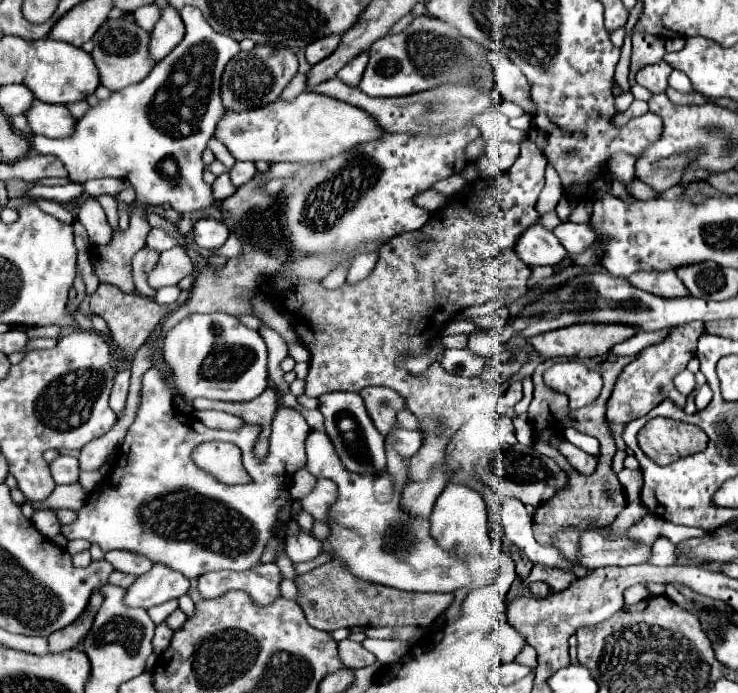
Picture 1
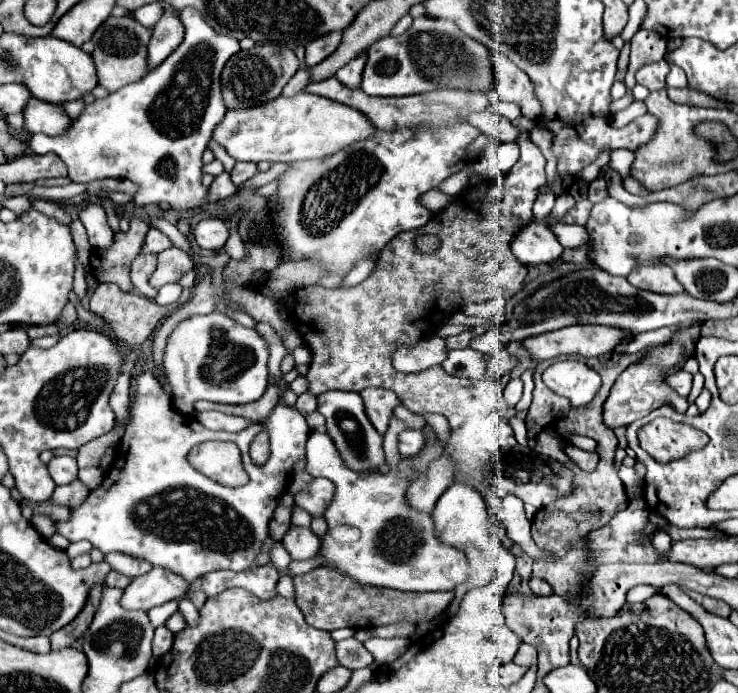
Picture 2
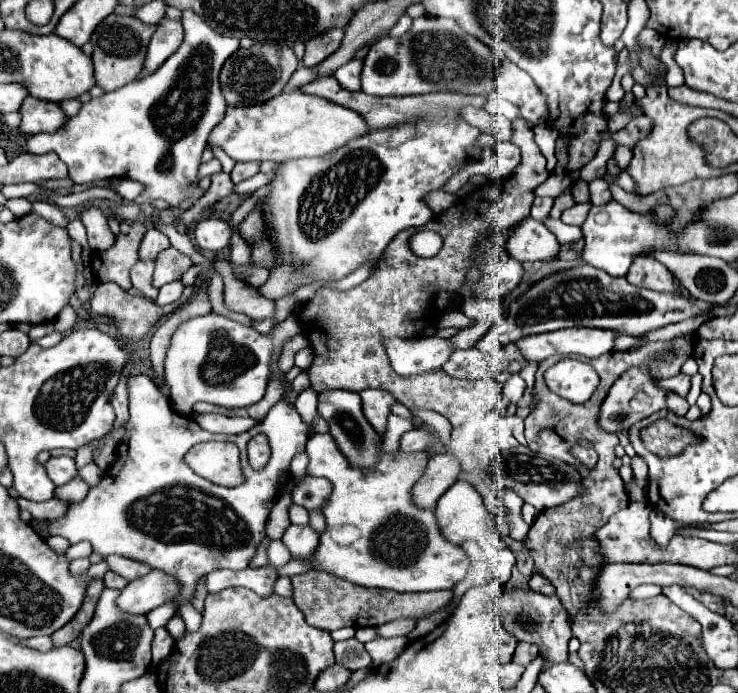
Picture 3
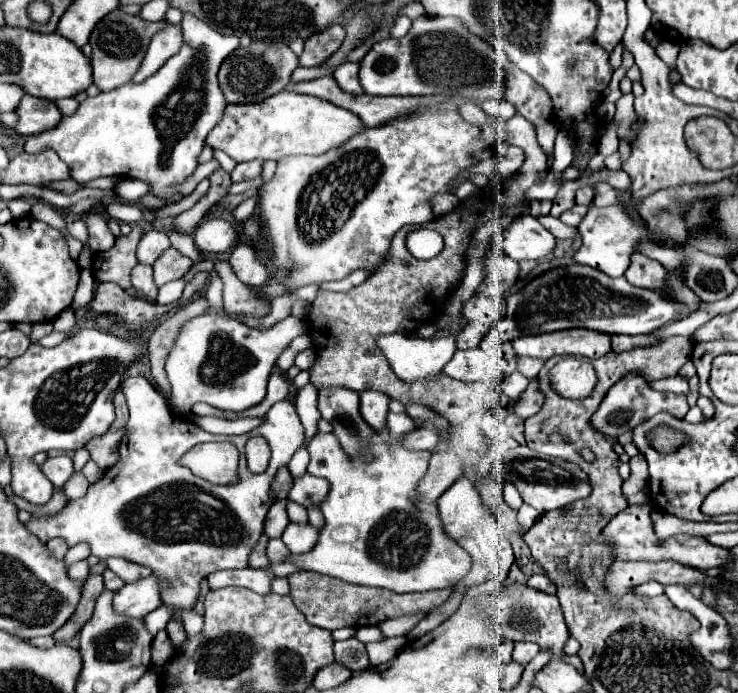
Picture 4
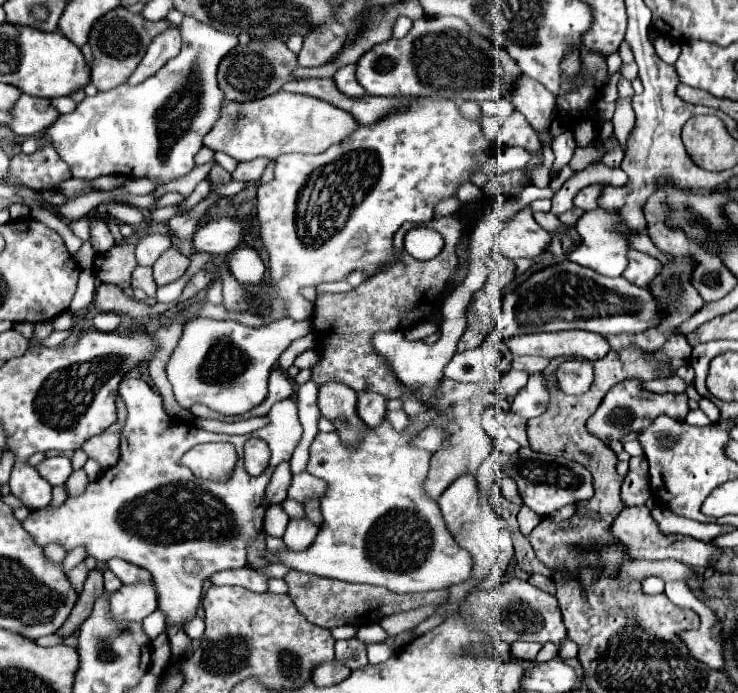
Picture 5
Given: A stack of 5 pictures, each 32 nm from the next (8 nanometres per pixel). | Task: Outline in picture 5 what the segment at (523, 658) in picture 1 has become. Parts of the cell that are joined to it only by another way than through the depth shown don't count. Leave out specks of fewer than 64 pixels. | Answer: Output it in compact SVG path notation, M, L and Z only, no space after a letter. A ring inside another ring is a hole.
M514 642L512 644L512 656L518 662L534 660L536 654L538 654L538 650L540 650L540 644L534 644L534 642Z

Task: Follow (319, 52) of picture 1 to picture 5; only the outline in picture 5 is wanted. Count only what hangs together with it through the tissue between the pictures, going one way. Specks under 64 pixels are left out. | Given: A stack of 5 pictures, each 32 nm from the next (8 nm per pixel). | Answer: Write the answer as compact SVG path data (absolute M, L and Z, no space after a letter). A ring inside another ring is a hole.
M328 22L304 38L298 66L322 66L330 62L346 40L346 28L340 22Z

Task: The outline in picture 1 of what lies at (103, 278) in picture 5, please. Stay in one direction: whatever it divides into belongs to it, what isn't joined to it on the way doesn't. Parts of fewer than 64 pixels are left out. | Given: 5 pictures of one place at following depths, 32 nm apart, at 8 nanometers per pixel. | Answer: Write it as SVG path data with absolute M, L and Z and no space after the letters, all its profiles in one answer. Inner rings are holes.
M134 202L134 208L132 208L132 214L130 214L130 226L128 230L114 230L112 234L112 240L110 244L104 246L92 246L90 248L90 258L92 258L92 264L96 268L96 276L100 282L106 282L106 284L114 284L118 286L120 290L124 292L134 292L134 280L132 280L132 256L144 248L146 244L146 236L150 232L150 224L144 216L144 210L148 208L150 204L138 204Z

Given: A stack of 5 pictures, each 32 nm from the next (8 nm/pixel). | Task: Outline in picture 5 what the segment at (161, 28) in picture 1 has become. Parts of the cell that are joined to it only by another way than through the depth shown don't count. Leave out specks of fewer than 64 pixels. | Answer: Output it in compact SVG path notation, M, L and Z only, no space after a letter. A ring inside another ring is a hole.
M168 28L162 34L158 34L152 44L146 50L146 56L142 58L140 66L136 68L136 72L130 76L128 84L140 84L144 82L148 76L156 74L170 58L174 58L180 52L182 46L182 38L180 38L180 30L178 28Z

